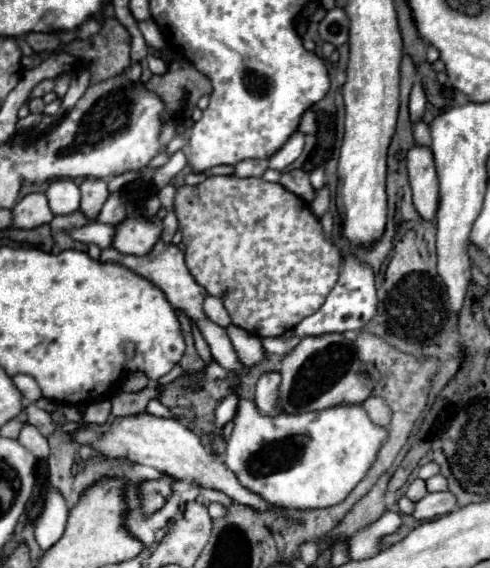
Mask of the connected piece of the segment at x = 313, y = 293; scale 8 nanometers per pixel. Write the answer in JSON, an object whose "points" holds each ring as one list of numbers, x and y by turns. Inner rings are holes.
{"points":[[209,176,205,182,197,184,197,186,179,186,177,194,175,194,175,214,179,220,179,230,183,234,183,244,185,244,185,262,187,268,191,272,191,276,211,294,211,296,223,296,223,304,225,310,231,316,231,322,255,336,281,336,285,330,289,330,289,324,293,324,293,328,305,318,311,316,313,312,317,312,317,308,321,308,321,304,325,302,325,296,329,296,329,292,333,290,333,284,337,282,339,270,341,270,341,254,337,250,337,246,333,246,333,242,323,234,323,228,319,224,319,220,313,216,309,204,305,200,301,200,299,196,295,196,293,192,285,190,281,184,277,182,265,182,261,178,237,178,237,176]]}

